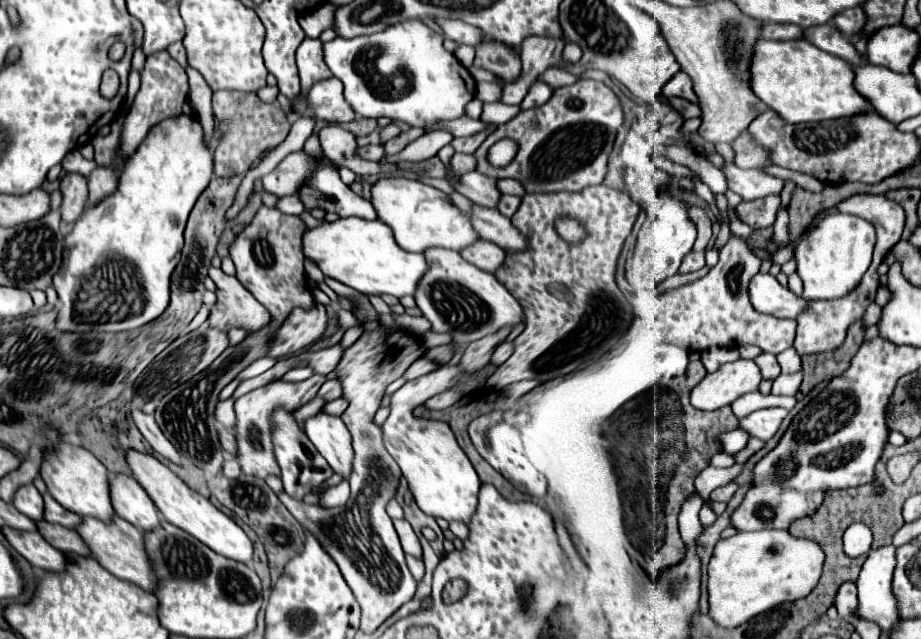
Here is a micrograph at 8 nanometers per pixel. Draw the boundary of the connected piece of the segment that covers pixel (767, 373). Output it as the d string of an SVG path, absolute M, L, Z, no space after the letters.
M762 352L760 356L754 358L754 362L756 362L758 368L762 370L762 378L772 378L772 380L774 380L774 378L780 374L780 366L778 366L774 354Z

